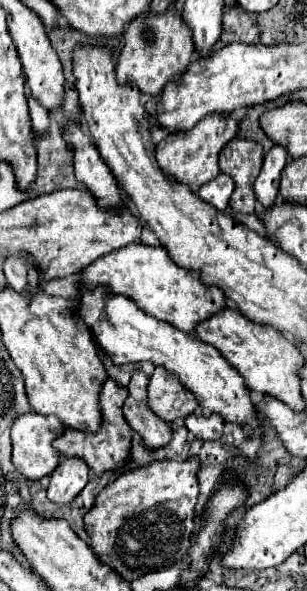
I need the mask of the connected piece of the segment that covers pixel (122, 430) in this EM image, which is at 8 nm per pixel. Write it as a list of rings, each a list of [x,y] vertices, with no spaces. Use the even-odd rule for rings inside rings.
[[[105,379],[105,383],[101,385],[99,391],[99,407],[101,407],[101,427],[99,431],[77,431],[71,427],[65,427],[63,435],[57,437],[53,441],[53,447],[59,453],[65,453],[67,457],[81,457],[97,475],[101,475],[103,471],[111,471],[111,469],[119,469],[121,463],[125,463],[125,459],[129,457],[129,447],[131,447],[131,429],[121,413],[123,401],[127,399],[127,389],[113,383],[113,379]]]

